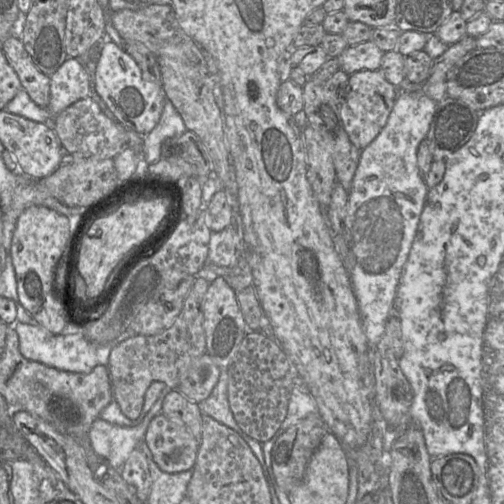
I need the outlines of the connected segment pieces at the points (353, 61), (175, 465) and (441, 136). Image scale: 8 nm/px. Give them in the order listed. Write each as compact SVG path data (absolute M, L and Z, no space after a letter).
M372 40L347 48L337 57L340 69L348 75L360 70L378 70L384 52Z
M160 413L151 420L144 442L162 471L180 473L193 469L199 442L183 424Z
M446 96L437 102L426 135L433 160L445 162L462 148L474 134L480 113L452 97Z

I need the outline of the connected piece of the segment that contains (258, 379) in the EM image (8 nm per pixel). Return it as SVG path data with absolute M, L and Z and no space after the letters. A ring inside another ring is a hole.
M248 331L237 353L227 368L228 402L233 417L241 430L254 440L270 440L284 421L293 379L298 373L286 353L261 331Z

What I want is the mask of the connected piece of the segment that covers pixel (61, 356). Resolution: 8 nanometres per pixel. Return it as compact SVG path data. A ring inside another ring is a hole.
M16 322L14 328L19 336L19 350L28 360L42 363L57 370L85 374L96 366L107 365L111 350L117 341L106 344L94 344L88 341L81 332L72 334L53 334L41 325L30 325Z

